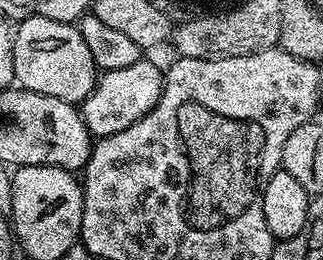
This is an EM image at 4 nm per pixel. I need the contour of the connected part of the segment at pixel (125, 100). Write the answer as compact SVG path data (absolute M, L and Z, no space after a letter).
M148 60L136 62L128 68L104 71L98 77L93 91L79 104L81 119L87 124L94 139L115 136L115 132L123 132L123 128L131 128L131 124L147 116L147 112L155 108L161 95L162 81L162 67L159 68Z

